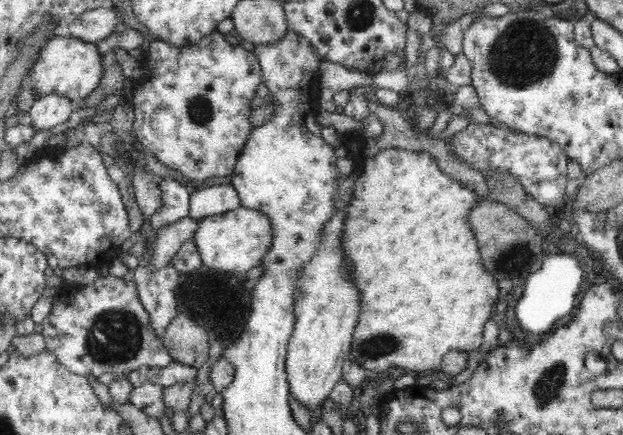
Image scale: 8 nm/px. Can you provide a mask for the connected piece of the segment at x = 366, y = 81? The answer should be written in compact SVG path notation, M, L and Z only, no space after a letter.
M321 58L320 74L317 82L320 108L328 112L336 112L334 96L341 90L355 87L374 86L374 77L364 72L351 72L343 65L335 64Z

